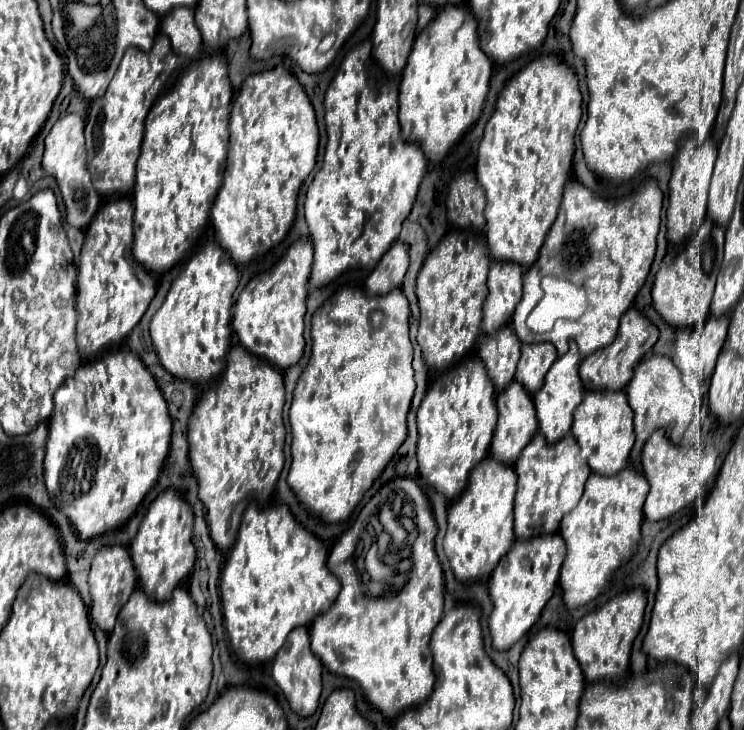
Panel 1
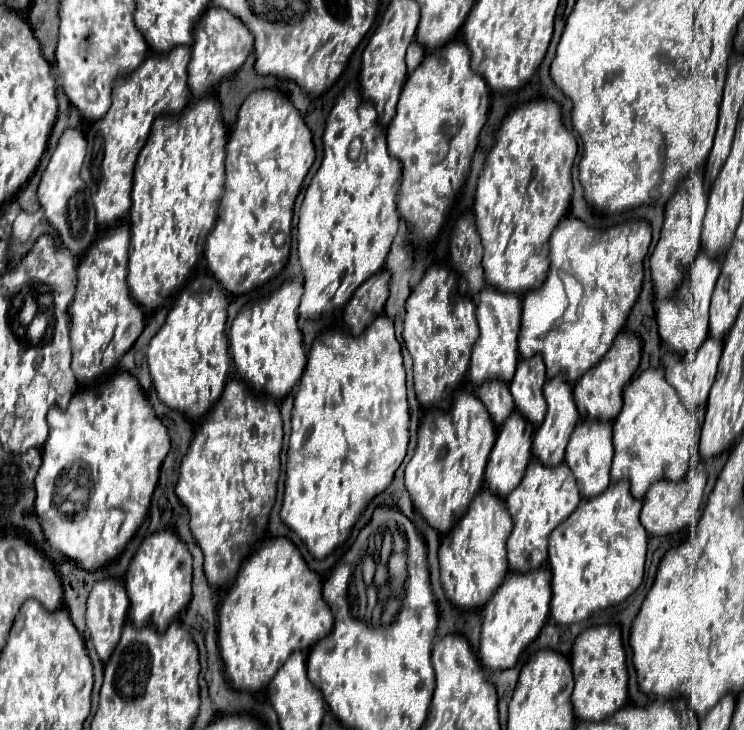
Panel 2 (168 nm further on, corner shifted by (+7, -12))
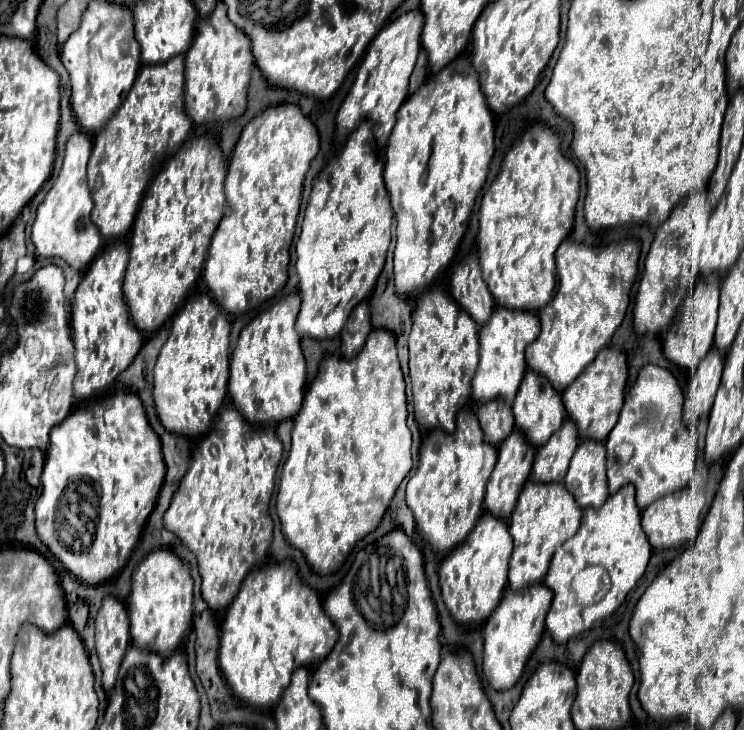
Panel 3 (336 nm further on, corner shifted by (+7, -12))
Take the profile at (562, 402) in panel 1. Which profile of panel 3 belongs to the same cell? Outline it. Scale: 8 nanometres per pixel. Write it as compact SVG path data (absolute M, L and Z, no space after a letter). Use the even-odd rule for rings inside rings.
M565 418L561 428L549 438L549 442L537 448L531 480L563 482L577 442L579 442L577 426L573 424L571 418Z

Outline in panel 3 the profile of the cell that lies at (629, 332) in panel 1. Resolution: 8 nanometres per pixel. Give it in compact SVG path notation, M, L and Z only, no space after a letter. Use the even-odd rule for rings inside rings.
M607 346L591 364L577 376L577 380L563 392L563 404L567 414L577 424L579 436L603 442L607 432L619 420L627 388L627 354L615 346Z

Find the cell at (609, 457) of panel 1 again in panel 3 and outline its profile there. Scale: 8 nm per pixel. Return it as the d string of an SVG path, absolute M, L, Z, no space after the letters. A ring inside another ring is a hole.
M579 442L569 464L569 472L565 476L565 488L573 494L581 508L599 508L605 502L609 492L603 442Z

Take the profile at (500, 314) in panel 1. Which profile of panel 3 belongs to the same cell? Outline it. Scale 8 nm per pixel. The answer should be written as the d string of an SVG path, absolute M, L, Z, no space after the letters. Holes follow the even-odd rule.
M495 306L489 320L483 324L479 332L479 366L473 376L473 396L475 402L483 404L493 398L503 398L505 402L513 402L517 388L525 374L525 348L537 338L539 320L537 314L525 310L511 310L505 306Z

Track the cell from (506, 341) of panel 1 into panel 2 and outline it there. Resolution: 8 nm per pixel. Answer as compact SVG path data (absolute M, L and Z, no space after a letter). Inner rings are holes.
M491 380L487 384L483 384L479 390L477 390L477 396L479 400L485 404L487 412L489 412L489 418L491 422L499 428L507 418L509 414L513 414L515 410L515 404L513 404L513 396L509 392L509 384L501 382L501 380Z

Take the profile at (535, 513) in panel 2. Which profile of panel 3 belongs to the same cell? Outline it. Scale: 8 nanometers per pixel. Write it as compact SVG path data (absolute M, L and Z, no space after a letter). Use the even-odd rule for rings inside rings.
M529 480L521 490L517 508L509 518L509 532L513 538L513 554L509 562L509 588L525 588L533 580L541 580L549 568L557 544L563 544L579 528L581 508L563 484L547 484Z

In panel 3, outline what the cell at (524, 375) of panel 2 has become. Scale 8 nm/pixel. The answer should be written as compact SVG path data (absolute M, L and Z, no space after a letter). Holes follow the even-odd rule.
M527 370L513 400L513 416L517 420L517 428L525 428L525 432L529 432L529 440L541 446L553 432L557 432L557 428L561 428L561 420L565 420L567 412L561 404L561 394L551 388L549 380Z

